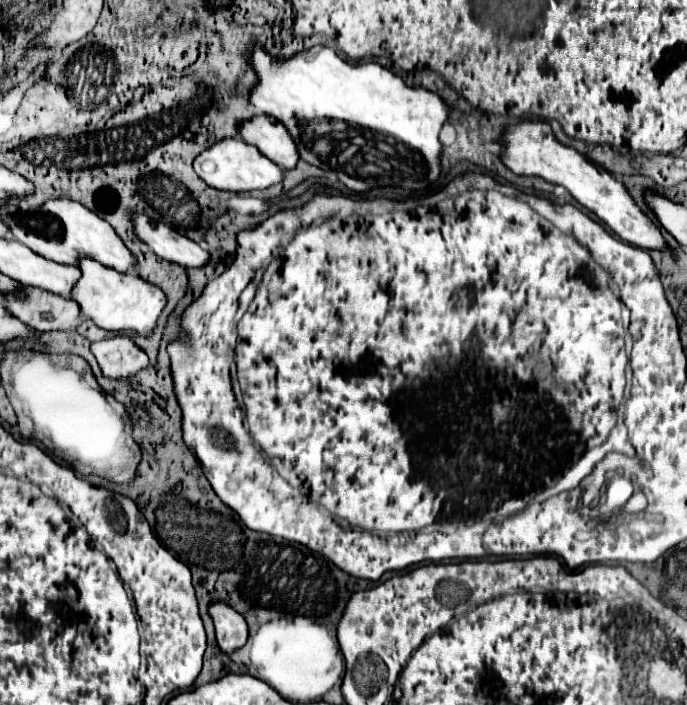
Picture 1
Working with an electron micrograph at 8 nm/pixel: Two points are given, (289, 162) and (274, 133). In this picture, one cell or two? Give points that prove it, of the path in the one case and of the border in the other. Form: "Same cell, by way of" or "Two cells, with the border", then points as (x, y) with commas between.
Same cell, by way of (280, 148)

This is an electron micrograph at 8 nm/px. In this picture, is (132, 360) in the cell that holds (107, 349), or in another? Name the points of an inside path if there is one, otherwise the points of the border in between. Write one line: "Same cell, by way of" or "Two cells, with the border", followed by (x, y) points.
Same cell, by way of (124, 352)

